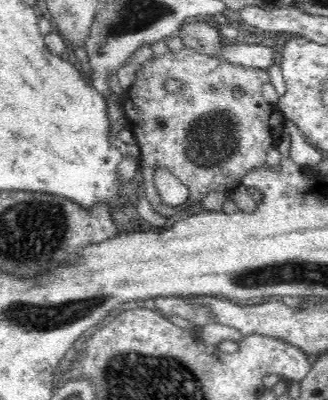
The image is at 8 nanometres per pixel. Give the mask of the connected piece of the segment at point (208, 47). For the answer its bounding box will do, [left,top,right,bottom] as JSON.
[177,19,223,57]

